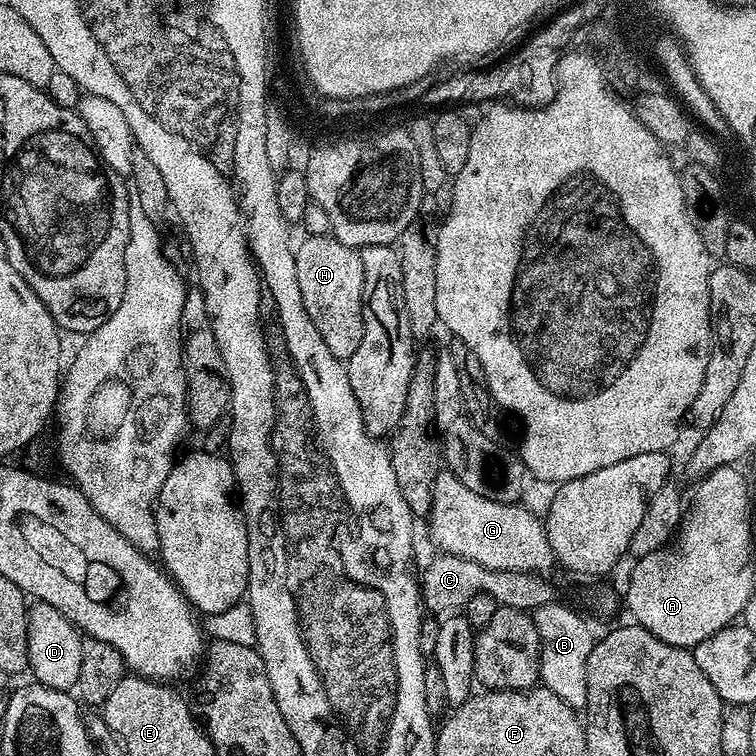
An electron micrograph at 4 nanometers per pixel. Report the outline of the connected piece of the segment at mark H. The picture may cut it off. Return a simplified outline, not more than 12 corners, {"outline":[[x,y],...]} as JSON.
{"outline":[[306,235],[302,302],[330,354],[364,333],[359,251]]}

